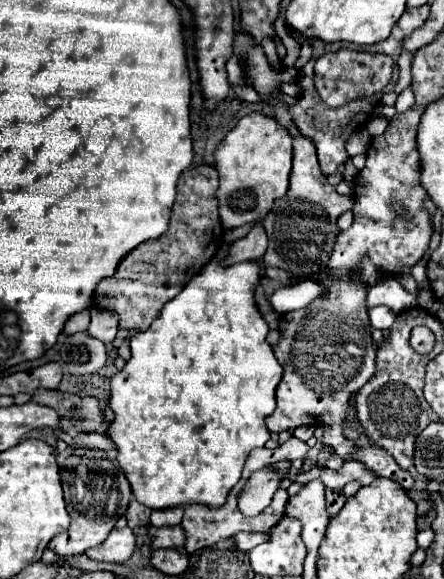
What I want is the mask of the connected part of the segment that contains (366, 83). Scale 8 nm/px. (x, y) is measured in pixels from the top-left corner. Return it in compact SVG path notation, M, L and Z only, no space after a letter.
M345 49L343 55L339 55L339 61L315 61L315 85L319 91L319 97L329 107L341 107L349 101L371 97L389 83L391 79L391 57L385 53L367 53L367 51L351 51Z

